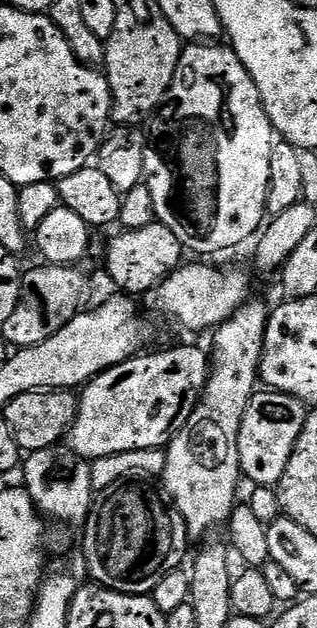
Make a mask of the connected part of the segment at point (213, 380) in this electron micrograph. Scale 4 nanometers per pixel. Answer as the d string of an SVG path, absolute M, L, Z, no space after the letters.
M255 301L248 302L229 320L215 327L212 374L185 428L177 432L165 450L167 459L161 486L185 520L187 537L191 540L205 537L218 526L220 529L237 505L235 493L241 483L237 436L241 432L245 408L257 393L257 383L260 381L259 361L263 355L269 313L269 306Z

